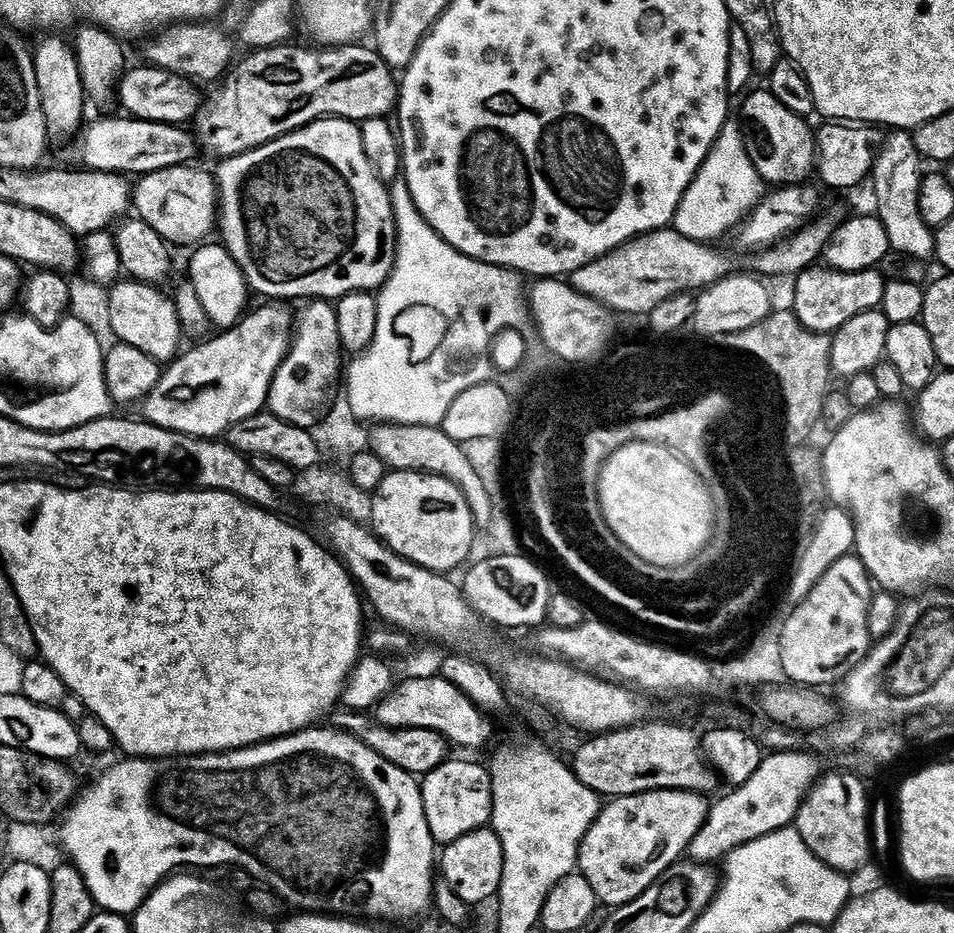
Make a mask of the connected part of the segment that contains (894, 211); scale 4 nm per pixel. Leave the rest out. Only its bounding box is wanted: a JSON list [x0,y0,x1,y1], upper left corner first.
[870,130,935,261]

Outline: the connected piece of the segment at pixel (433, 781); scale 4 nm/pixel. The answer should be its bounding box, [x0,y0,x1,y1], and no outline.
[420,758,492,846]

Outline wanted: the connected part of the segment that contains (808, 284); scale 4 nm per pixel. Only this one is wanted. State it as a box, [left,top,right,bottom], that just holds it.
[794,266,886,334]

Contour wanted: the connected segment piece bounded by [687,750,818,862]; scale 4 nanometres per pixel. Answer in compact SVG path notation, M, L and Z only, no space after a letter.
M808 750L807 752L776 752L773 756L765 755L749 781L726 791L728 793L717 804L713 803L709 807L708 821L702 826L702 830L698 830L698 834L688 847L687 855L692 856L691 859L696 862L713 862L712 860L718 859L719 856L720 859L727 857L732 849L741 848L751 840L776 832L779 828L789 827L795 821L801 804L818 779L815 759L817 757Z

